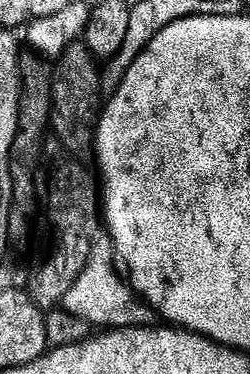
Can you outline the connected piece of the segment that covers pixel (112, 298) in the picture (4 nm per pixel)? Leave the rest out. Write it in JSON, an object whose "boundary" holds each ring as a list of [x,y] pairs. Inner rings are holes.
{"boundary":[[[101,230],[91,249],[90,260],[76,283],[66,293],[65,300],[61,304],[62,309],[67,310],[73,316],[85,319],[92,327],[101,330],[152,325],[157,318],[154,307],[137,297],[126,279],[121,278],[117,268],[119,269],[115,241],[108,231]]]}

